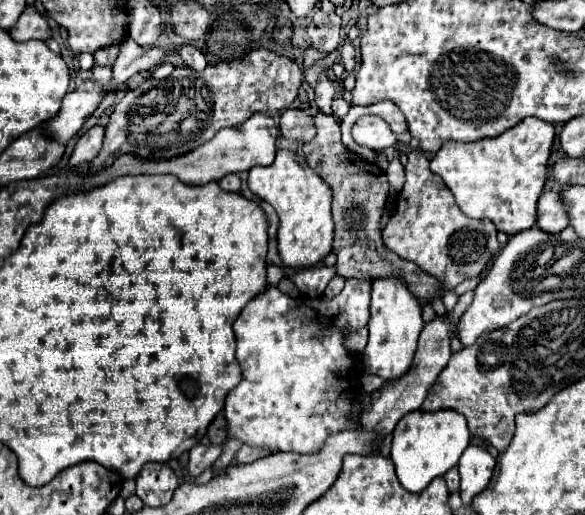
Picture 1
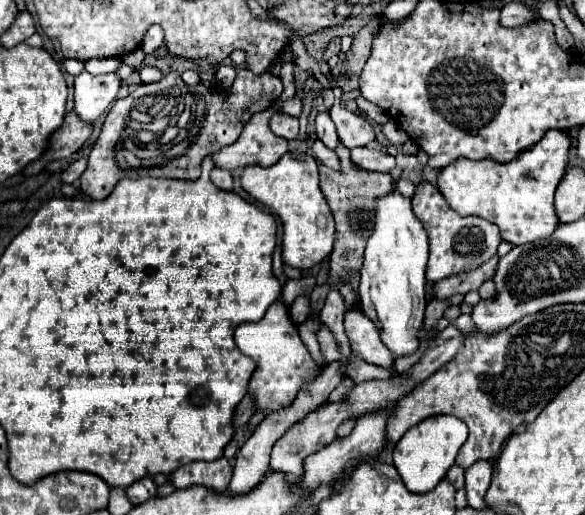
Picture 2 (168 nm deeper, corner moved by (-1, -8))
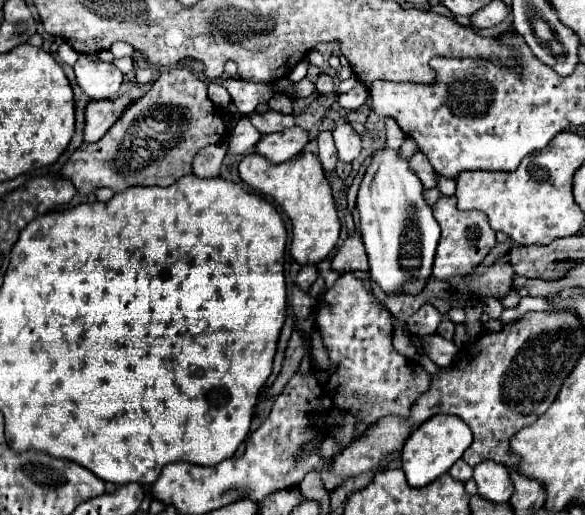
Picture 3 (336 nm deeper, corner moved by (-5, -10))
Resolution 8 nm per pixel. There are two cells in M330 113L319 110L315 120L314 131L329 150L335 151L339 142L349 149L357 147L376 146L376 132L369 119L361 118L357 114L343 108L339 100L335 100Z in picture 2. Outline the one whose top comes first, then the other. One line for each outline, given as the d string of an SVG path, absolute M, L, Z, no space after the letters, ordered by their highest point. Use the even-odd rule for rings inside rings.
M335 100L335 104L330 110L331 120L333 120L341 145L345 145L349 149L375 148L376 132L369 119L361 118L361 116L343 108L339 100Z
M319 110L320 114L317 114L317 120L315 120L314 131L316 131L316 135L318 140L321 140L329 150L335 151L338 143L340 142L338 134L336 132L335 125L333 120L331 120L331 115L324 110Z

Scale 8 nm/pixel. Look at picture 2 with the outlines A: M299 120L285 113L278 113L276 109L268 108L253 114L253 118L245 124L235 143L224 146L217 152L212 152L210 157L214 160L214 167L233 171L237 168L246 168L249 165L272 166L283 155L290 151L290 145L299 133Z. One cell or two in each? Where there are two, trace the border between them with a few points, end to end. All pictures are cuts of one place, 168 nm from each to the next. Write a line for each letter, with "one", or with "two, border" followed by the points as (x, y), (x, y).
A: two, border (276, 111), (268, 119), (268, 125), (275, 134), (284, 137), (290, 142)

